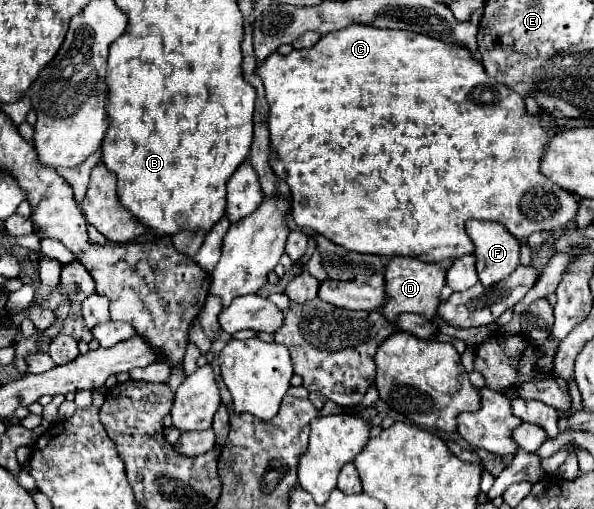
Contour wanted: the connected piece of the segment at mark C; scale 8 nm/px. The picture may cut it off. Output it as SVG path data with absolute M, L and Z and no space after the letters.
M353 24L345 30L339 30L339 32L329 32L327 36L321 38L321 42L317 42L317 46L309 48L309 50L293 50L291 54L271 54L263 64L259 64L257 68L257 76L263 80L263 86L267 90L267 102L269 102L269 132L271 132L271 150L275 152L277 156L277 162L273 162L273 158L269 160L271 168L275 170L275 174L279 172L283 176L283 180L289 184L291 188L291 204L293 204L293 218L297 222L297 226L301 228L311 228L315 230L317 234L325 236L327 240L339 244L339 246L345 246L347 250L353 250L353 252L361 252L361 254L377 254L377 256L413 256L413 258L419 258L423 262L441 262L445 258L459 258L459 256L465 256L465 254L471 254L473 252L473 242L469 238L469 234L465 232L465 222L471 220L471 218L477 218L477 220L497 220L501 224L505 224L505 228L519 240L525 240L529 238L533 232L539 232L539 230L557 230L561 226L569 226L575 212L577 212L577 198L567 194L567 190L561 190L559 186L555 186L549 178L545 178L541 172L539 172L539 158L549 142L549 136L545 134L545 130L541 128L539 124L539 118L537 116L531 116L527 114L525 110L525 104L523 104L523 98L519 94L513 94L513 90L509 90L507 86L501 86L497 82L493 82L493 78L489 78L481 66L481 62L473 56L469 56L469 52L463 48L463 46L449 46L441 40L435 40L435 38L429 38L429 36L423 36L423 34L415 34L415 32L407 32L407 30L385 30L385 28L373 28L373 26L363 26L363 24Z

